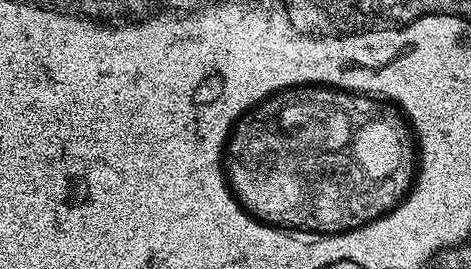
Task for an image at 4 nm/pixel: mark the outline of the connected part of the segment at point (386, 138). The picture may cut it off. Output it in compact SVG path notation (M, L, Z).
M320 85L290 87L277 92L276 95L270 95L262 103L246 111L240 119L232 124L223 152L223 170L229 184L229 190L253 218L260 219L262 223L271 223L274 227L283 227L294 231L318 231L324 235L337 235L341 231L359 229L370 223L372 219L381 218L382 215L393 210L409 194L415 182L415 172L419 167L419 151L415 146L415 132L404 114L397 113L393 119L392 113L385 111L376 119L377 106L379 103L376 98L338 91Z

